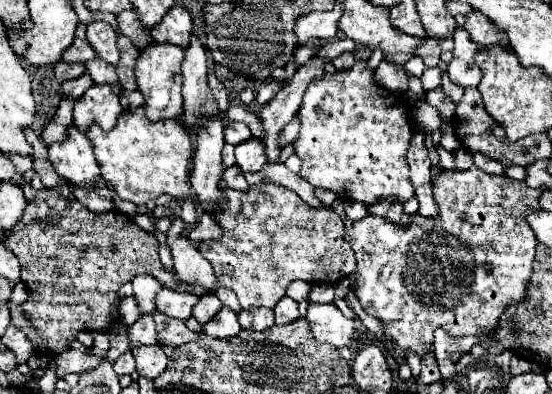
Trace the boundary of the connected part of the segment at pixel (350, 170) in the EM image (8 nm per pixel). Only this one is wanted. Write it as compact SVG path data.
M357 60L347 70L337 70L333 74L325 74L323 78L315 78L303 96L299 118L301 130L295 140L295 154L303 162L299 176L311 186L333 190L341 200L357 200L367 206L379 202L381 198L405 204L415 196L405 160L413 138L409 102L403 94L379 86L375 80L375 70L369 68L367 60Z

